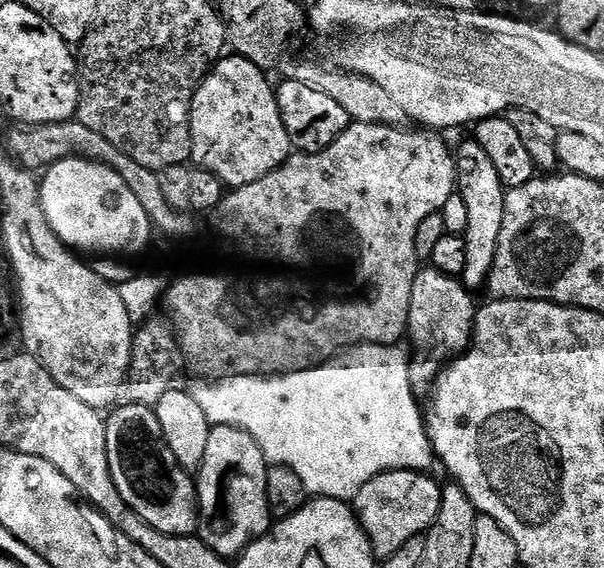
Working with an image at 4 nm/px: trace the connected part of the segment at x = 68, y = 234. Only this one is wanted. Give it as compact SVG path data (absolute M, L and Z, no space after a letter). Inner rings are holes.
M68 158L48 167L43 177L39 182L41 207L66 246L89 254L137 254L148 244L151 223L147 212L110 166Z

